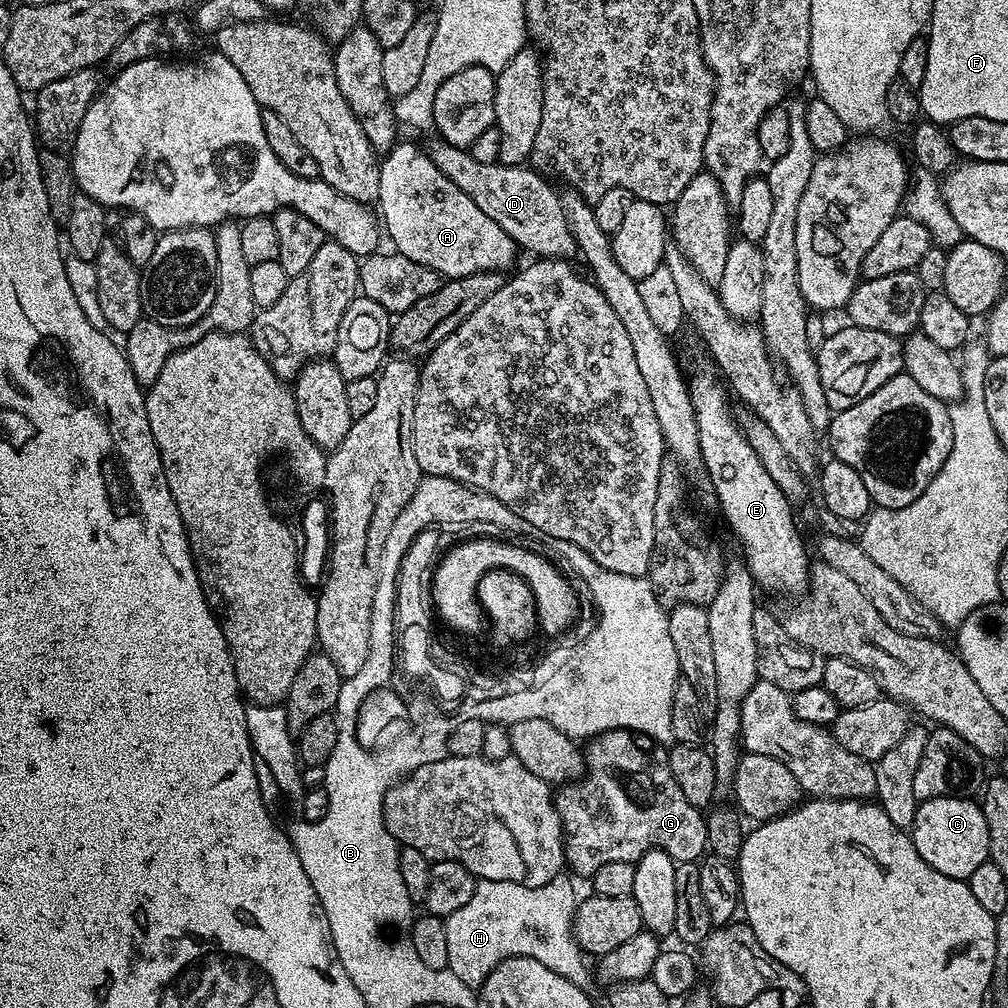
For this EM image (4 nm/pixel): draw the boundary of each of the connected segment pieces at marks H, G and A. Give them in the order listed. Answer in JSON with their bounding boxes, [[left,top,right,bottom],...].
[[444,876,592,990],[555,728,705,878],[378,142,518,280]]

